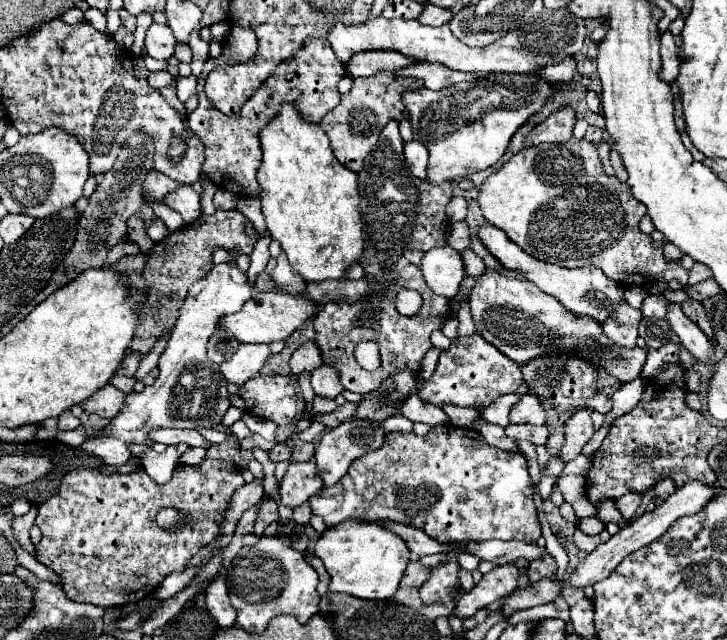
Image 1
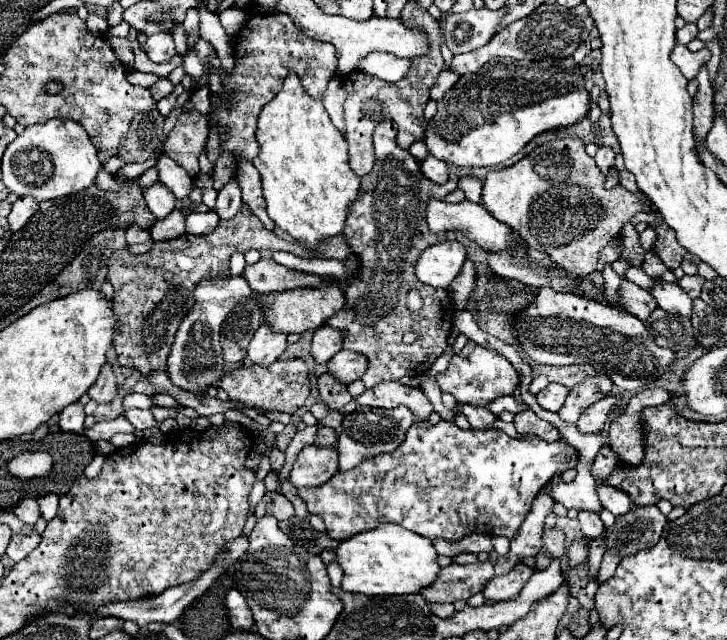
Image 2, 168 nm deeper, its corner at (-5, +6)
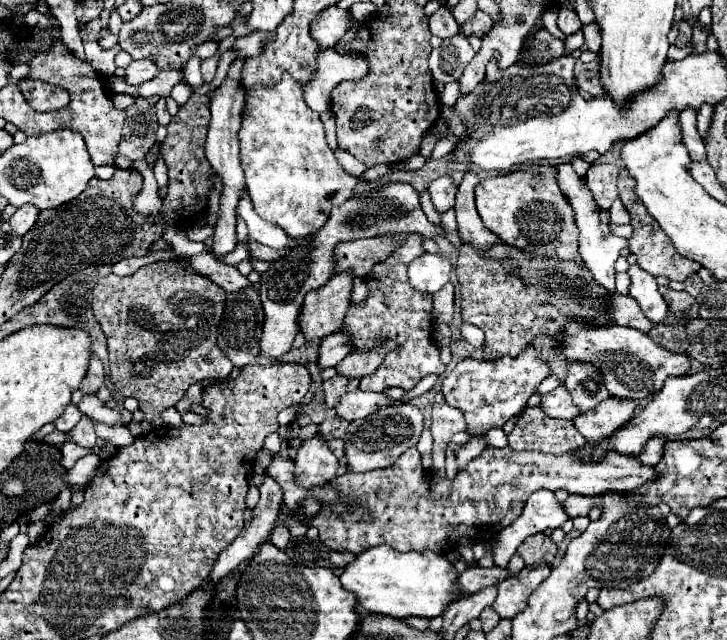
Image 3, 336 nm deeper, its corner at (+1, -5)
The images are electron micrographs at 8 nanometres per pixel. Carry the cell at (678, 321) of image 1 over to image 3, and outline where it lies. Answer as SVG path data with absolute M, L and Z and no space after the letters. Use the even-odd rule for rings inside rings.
M632 265L628 269L628 275L630 275L630 295L638 301L644 315L652 323L662 323L664 315L668 315L668 305L658 293L656 279L644 269L640 269L638 265Z

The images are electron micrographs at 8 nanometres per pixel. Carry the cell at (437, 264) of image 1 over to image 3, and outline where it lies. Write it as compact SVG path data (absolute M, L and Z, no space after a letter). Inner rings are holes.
M424 253L422 257L416 257L408 265L410 285L424 293L436 293L438 289L442 289L450 281L450 273L452 273L450 261L442 255L432 253Z

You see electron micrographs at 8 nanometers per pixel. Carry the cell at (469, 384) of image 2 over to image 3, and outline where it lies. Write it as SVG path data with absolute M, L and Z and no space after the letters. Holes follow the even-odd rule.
M528 347L518 357L504 357L492 363L474 359L460 361L452 373L444 377L442 393L448 405L462 411L466 419L466 431L470 435L486 435L490 429L502 427L506 421L522 413L526 401L548 375L548 361L536 349Z

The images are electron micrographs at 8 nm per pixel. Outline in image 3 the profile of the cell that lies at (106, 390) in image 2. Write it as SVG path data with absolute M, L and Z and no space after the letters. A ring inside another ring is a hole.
M92 353L90 365L80 383L80 389L82 389L82 393L96 393L102 385L104 385L104 367L102 367L102 361Z

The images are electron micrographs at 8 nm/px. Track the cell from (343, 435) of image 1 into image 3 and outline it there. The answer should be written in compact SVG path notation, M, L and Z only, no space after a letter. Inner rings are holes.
M412 403L382 407L376 413L372 413L370 417L366 417L366 419L352 421L350 427L348 427L348 433L344 437L348 471L366 473L366 471L390 467L406 449L414 447L420 441L422 431L424 431L422 411Z

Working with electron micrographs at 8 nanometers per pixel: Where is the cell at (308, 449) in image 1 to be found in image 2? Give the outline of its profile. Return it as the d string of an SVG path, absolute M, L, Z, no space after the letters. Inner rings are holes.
M320 426L320 428L318 428L318 434L316 434L316 440L314 440L314 444L318 444L318 446L334 446L334 440L336 440L336 436L338 436L338 432L336 432L336 430Z

